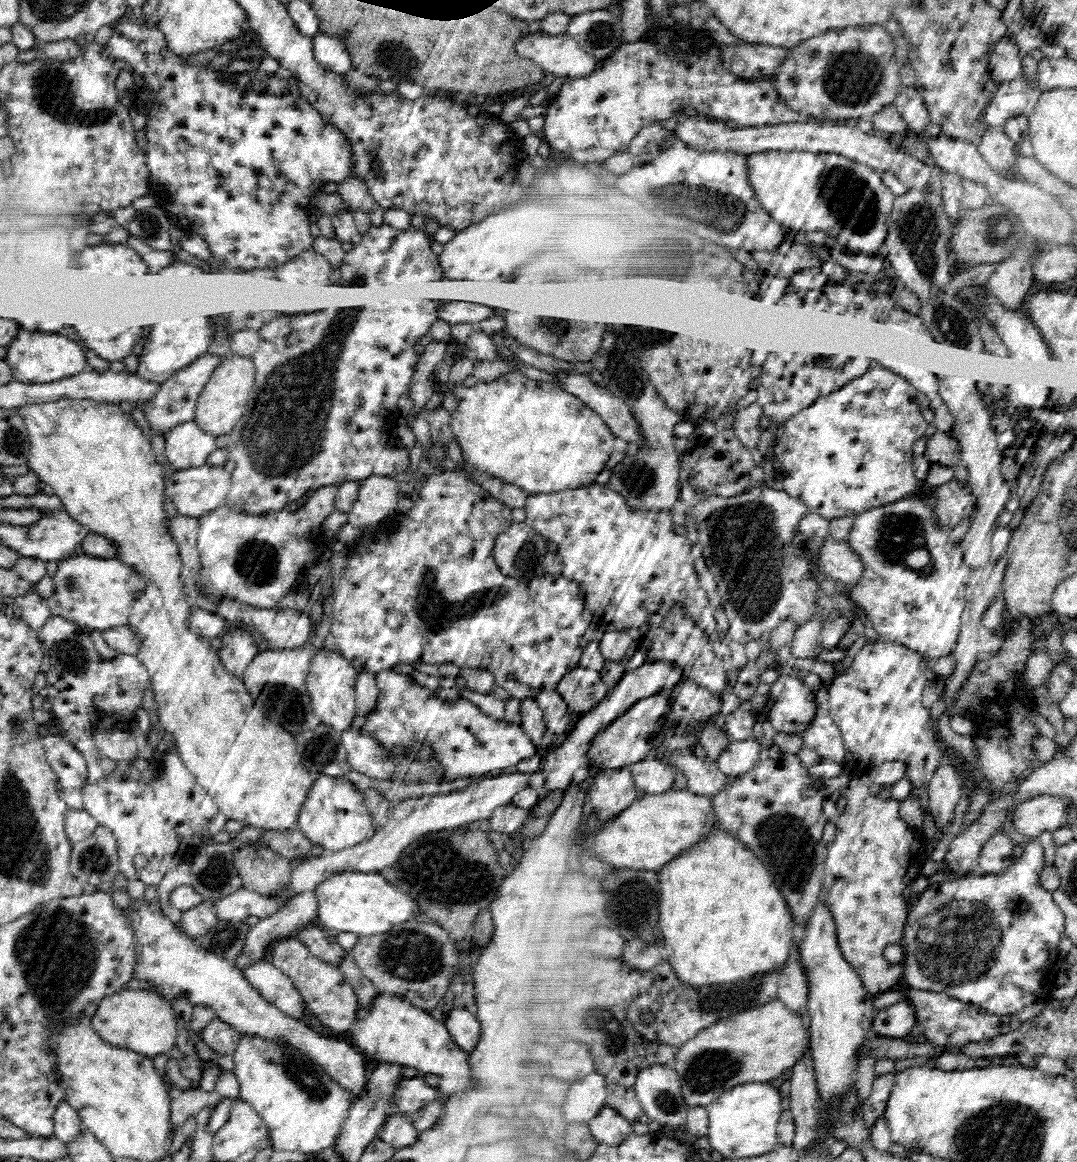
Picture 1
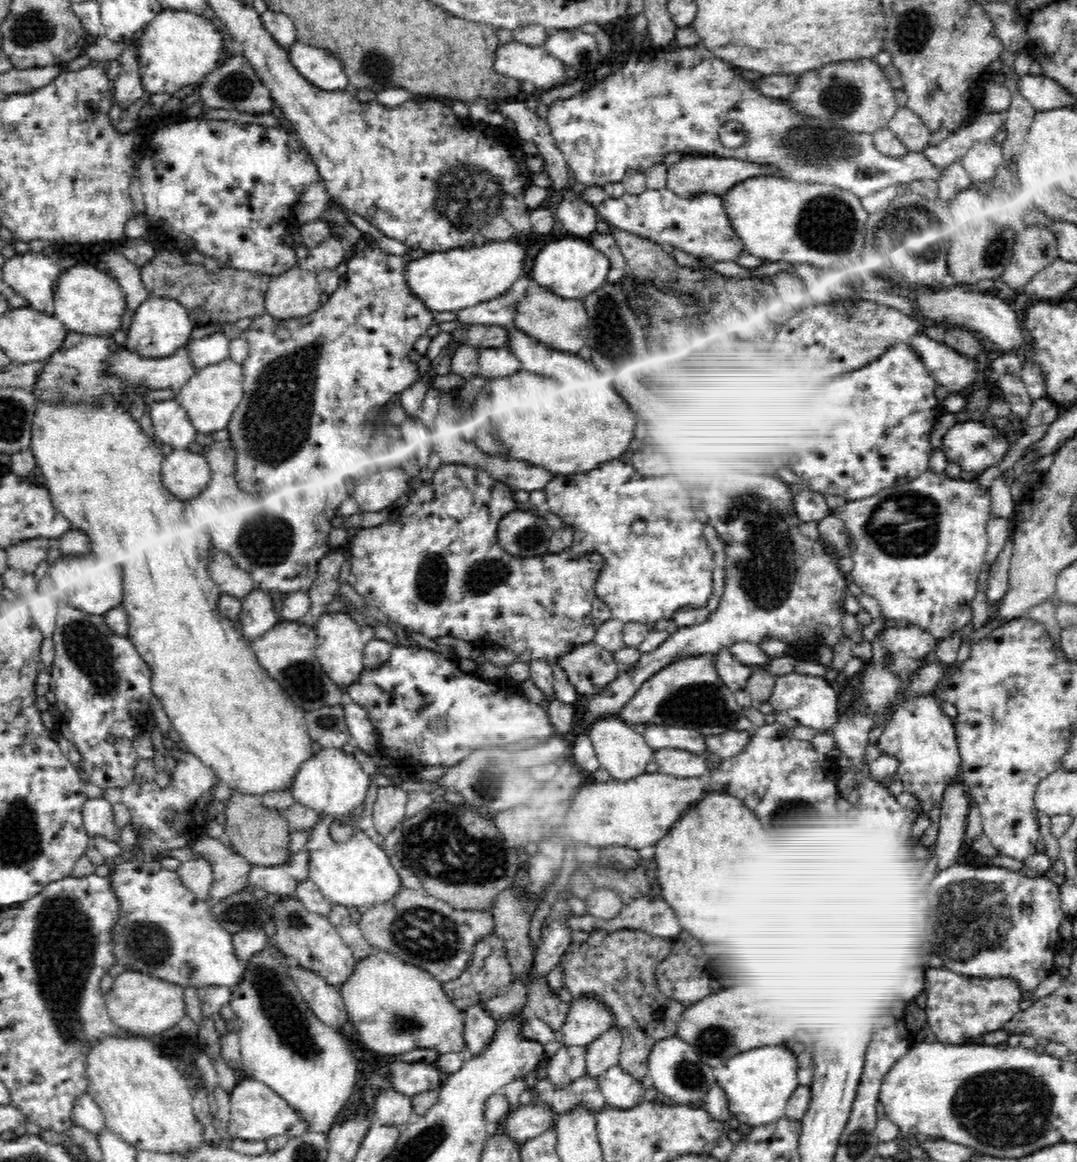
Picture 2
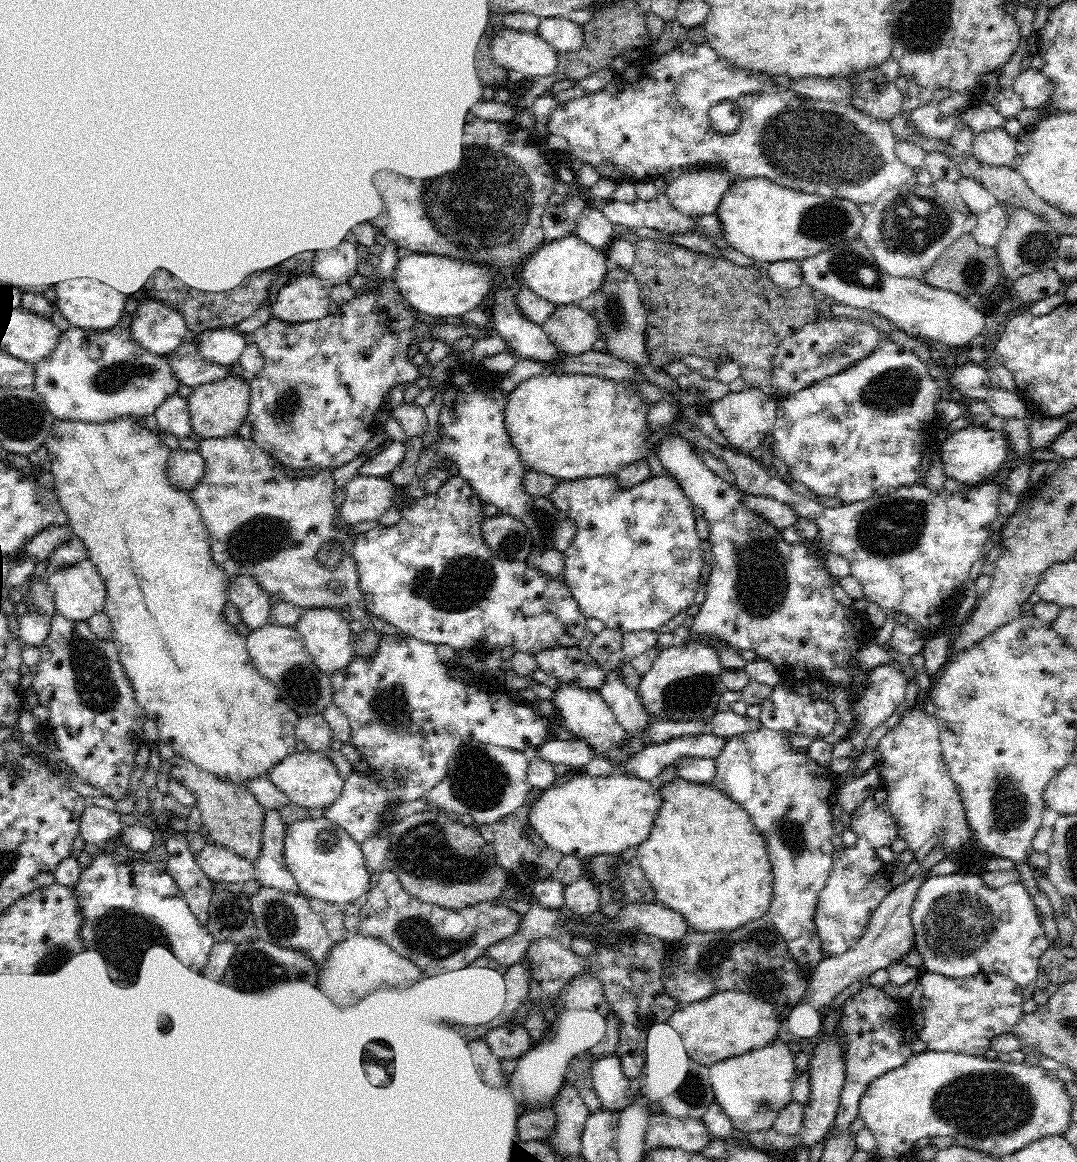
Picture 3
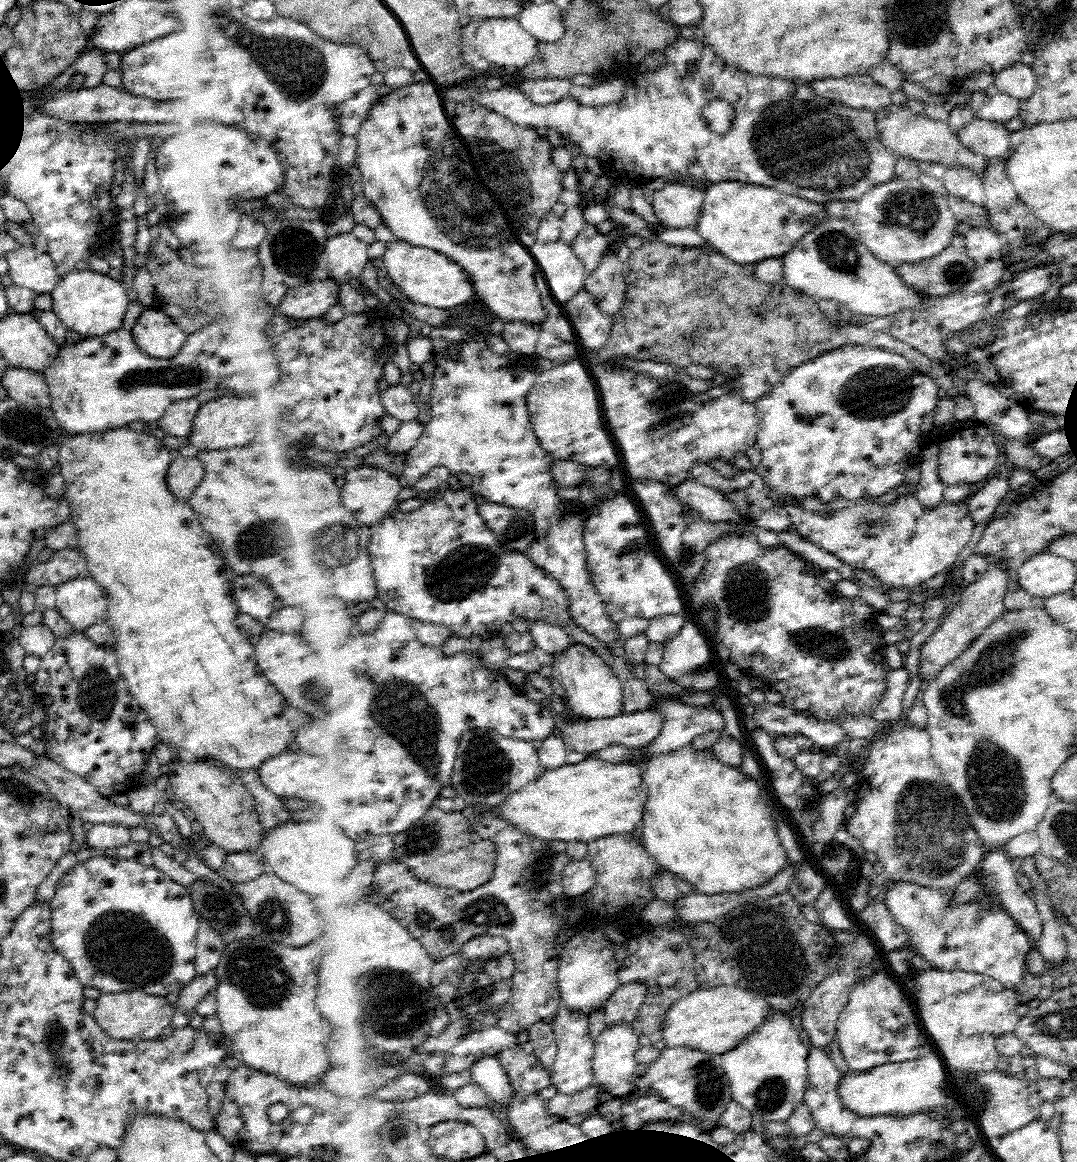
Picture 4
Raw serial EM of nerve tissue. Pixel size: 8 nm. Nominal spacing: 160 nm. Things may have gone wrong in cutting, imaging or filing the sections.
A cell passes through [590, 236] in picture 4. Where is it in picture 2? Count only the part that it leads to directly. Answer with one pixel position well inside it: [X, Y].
[579, 218]

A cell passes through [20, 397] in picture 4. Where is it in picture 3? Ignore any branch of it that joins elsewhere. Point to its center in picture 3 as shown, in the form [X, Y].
[7, 372]

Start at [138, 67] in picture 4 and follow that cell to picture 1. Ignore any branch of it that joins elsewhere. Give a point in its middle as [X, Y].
[195, 15]

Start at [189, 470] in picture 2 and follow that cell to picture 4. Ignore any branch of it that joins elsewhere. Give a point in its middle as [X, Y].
[184, 474]

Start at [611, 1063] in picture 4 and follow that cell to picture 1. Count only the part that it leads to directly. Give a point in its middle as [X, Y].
[608, 1129]

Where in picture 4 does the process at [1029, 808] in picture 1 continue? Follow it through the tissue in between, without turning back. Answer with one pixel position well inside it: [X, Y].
[1071, 782]

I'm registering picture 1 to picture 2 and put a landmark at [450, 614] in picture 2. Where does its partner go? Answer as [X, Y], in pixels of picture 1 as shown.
[439, 641]

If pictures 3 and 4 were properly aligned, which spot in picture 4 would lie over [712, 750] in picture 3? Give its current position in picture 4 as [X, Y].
[726, 733]

